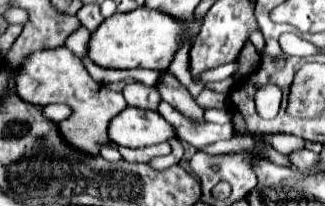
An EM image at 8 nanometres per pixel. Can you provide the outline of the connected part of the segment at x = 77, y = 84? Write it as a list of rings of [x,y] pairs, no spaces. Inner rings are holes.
[[[65,46],[57,50],[41,50],[37,54],[31,54],[17,74],[17,94],[19,98],[35,106],[67,104],[73,110],[73,114],[63,122],[57,122],[57,128],[61,130],[69,146],[75,146],[75,150],[81,150],[85,154],[99,156],[99,146],[111,146],[117,148],[127,158],[127,162],[149,162],[153,156],[163,156],[171,152],[171,146],[167,142],[145,148],[123,148],[111,142],[107,136],[107,126],[115,114],[127,108],[127,102],[121,92],[113,92],[107,86],[95,82],[85,70],[83,62]]]

